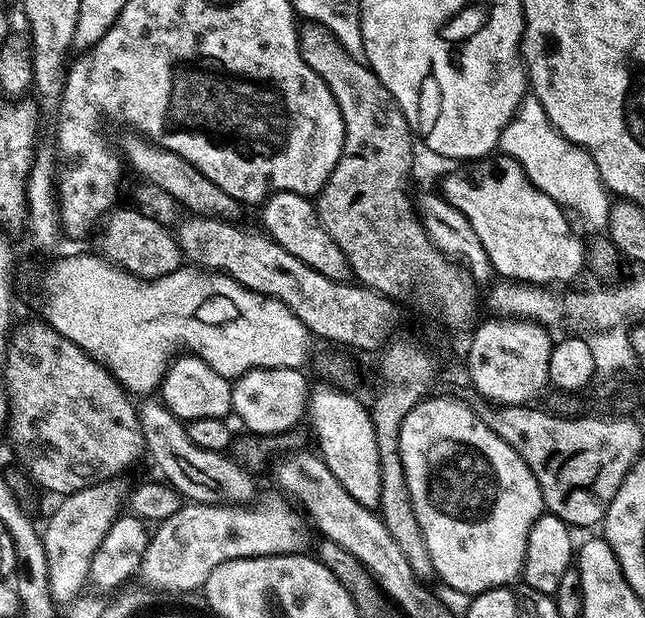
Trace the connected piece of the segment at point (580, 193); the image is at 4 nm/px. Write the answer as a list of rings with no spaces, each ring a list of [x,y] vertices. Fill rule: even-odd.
[[[529,95],[517,106],[511,122],[502,130],[498,148],[522,166],[534,187],[554,198],[554,202],[573,217],[581,216],[592,228],[607,229],[610,193],[601,182],[590,154],[572,144],[553,126],[536,96]]]

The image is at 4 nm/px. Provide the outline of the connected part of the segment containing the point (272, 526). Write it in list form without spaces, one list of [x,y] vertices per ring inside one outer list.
[[[185,503],[178,510],[178,514],[161,520],[155,525],[156,532],[154,528],[148,548],[144,551],[142,576],[145,576],[153,584],[151,587],[156,590],[165,588],[168,592],[192,592],[195,588],[203,589],[214,566],[227,560],[251,556],[283,556],[301,551],[300,531],[303,530],[305,521],[299,511],[291,512],[288,508],[260,508],[257,512],[250,512],[250,510],[244,506]]]

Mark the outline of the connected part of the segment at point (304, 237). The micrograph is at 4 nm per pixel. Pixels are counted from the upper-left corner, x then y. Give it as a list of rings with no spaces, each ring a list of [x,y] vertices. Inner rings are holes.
[[[273,192],[267,200],[263,201],[264,208],[264,225],[263,231],[271,236],[282,250],[294,254],[306,266],[318,270],[331,280],[341,282],[347,281],[352,276],[352,267],[346,262],[346,254],[326,234],[326,230],[320,224],[320,217],[317,216],[313,201],[306,196],[299,196],[293,192]]]

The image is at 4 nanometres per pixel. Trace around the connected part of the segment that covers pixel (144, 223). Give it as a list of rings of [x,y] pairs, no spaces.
[[[131,206],[119,208],[109,212],[102,224],[104,233],[100,236],[99,251],[104,259],[142,280],[157,280],[182,266],[179,239],[173,233],[171,236],[165,225],[154,222],[154,218],[146,218],[146,214]]]

